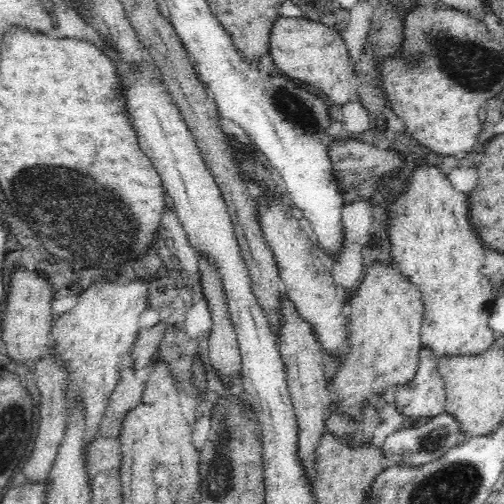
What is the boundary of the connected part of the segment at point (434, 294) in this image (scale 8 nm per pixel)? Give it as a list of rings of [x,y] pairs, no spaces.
[[[428,164],[419,166],[413,173],[405,193],[389,206],[389,216],[391,219],[387,226],[389,226],[392,264],[406,282],[418,288],[425,306],[421,328],[423,351],[416,374],[408,388],[402,388],[394,393],[391,403],[396,407],[397,414],[403,416],[404,420],[423,424],[425,421],[442,416],[448,402],[445,380],[437,367],[439,360],[465,356],[483,357],[492,351],[496,334],[486,327],[486,320],[490,316],[495,301],[492,290],[496,287],[481,272],[484,266],[484,242],[472,226],[466,198],[452,190],[444,166],[433,167]]]

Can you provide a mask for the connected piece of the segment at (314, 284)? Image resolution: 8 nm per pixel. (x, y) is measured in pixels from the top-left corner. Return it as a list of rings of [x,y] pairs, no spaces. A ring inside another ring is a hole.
[[[284,203],[259,210],[263,233],[272,247],[280,276],[285,284],[286,295],[295,304],[299,313],[310,324],[315,324],[319,333],[320,345],[328,353],[339,357],[345,351],[346,320],[342,314],[345,306],[345,288],[336,284],[332,277],[332,259],[310,240],[300,228],[300,220],[292,215],[292,210]]]

